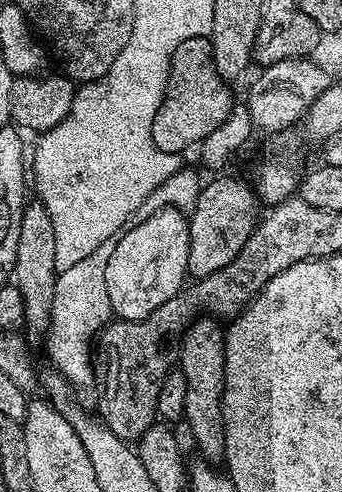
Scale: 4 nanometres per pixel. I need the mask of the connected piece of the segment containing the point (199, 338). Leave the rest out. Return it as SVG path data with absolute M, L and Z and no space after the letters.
M198 317L179 342L179 370L187 380L184 419L190 422L194 444L205 460L225 457L225 417L221 411L225 395L225 334L216 325L220 326L210 317Z

